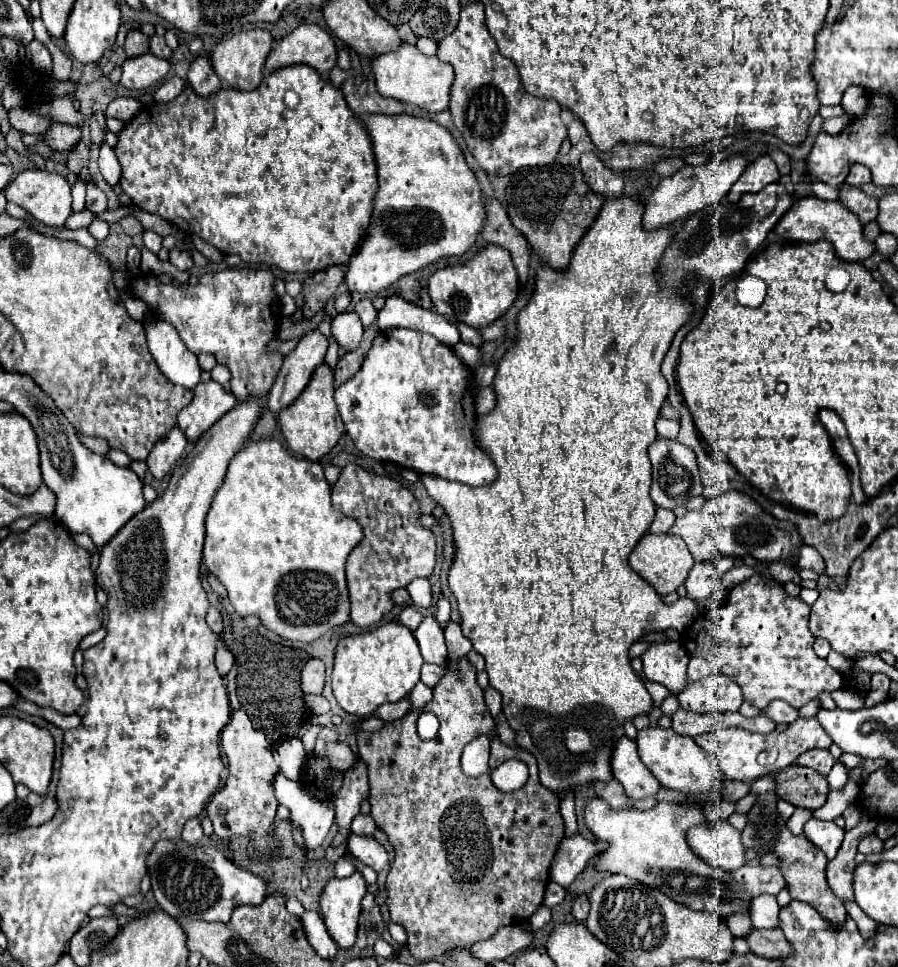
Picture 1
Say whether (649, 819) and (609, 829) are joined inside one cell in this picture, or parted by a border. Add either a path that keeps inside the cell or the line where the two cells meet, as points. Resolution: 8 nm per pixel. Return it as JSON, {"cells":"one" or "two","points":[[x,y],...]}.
{"cells":"one","points":[[629,818]]}

